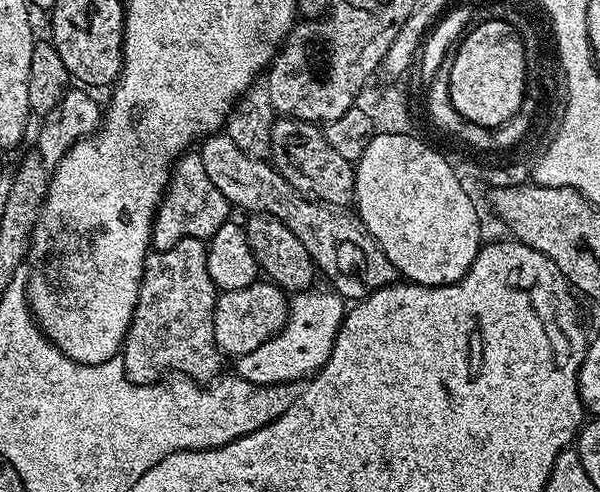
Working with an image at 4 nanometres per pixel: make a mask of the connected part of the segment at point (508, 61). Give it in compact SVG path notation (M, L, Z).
M508 21L481 22L460 38L451 55L450 99L462 117L474 125L493 128L516 114L525 100L530 63L524 58L523 40Z

